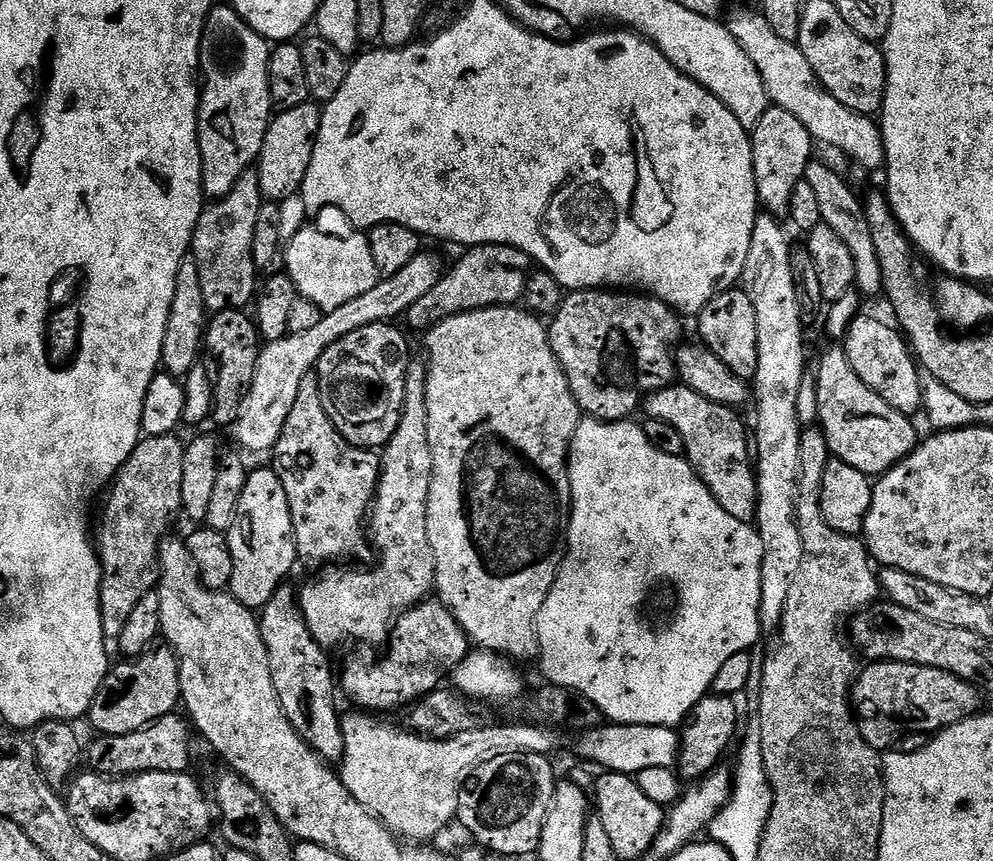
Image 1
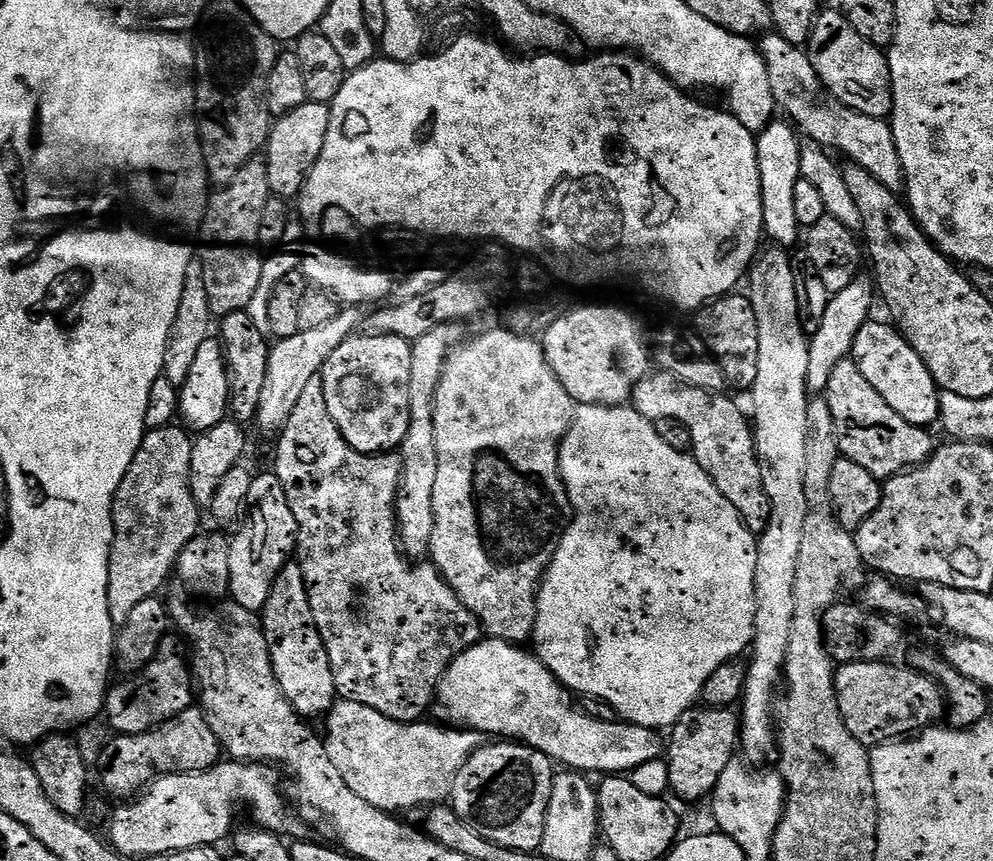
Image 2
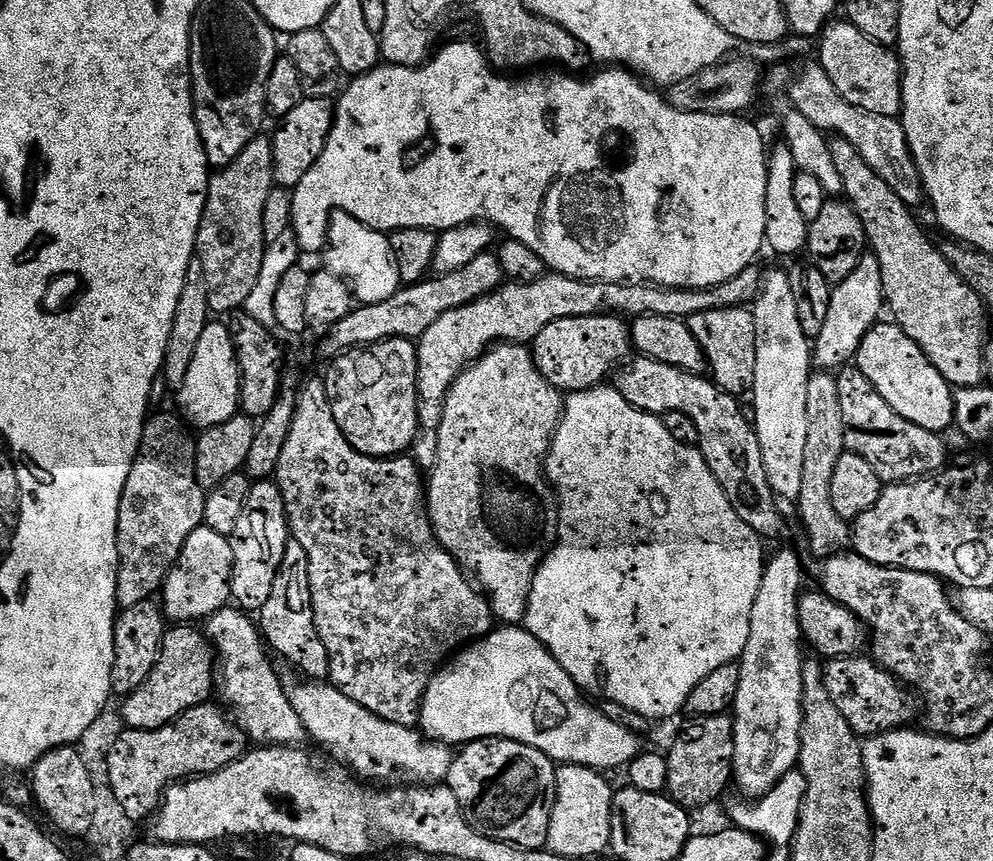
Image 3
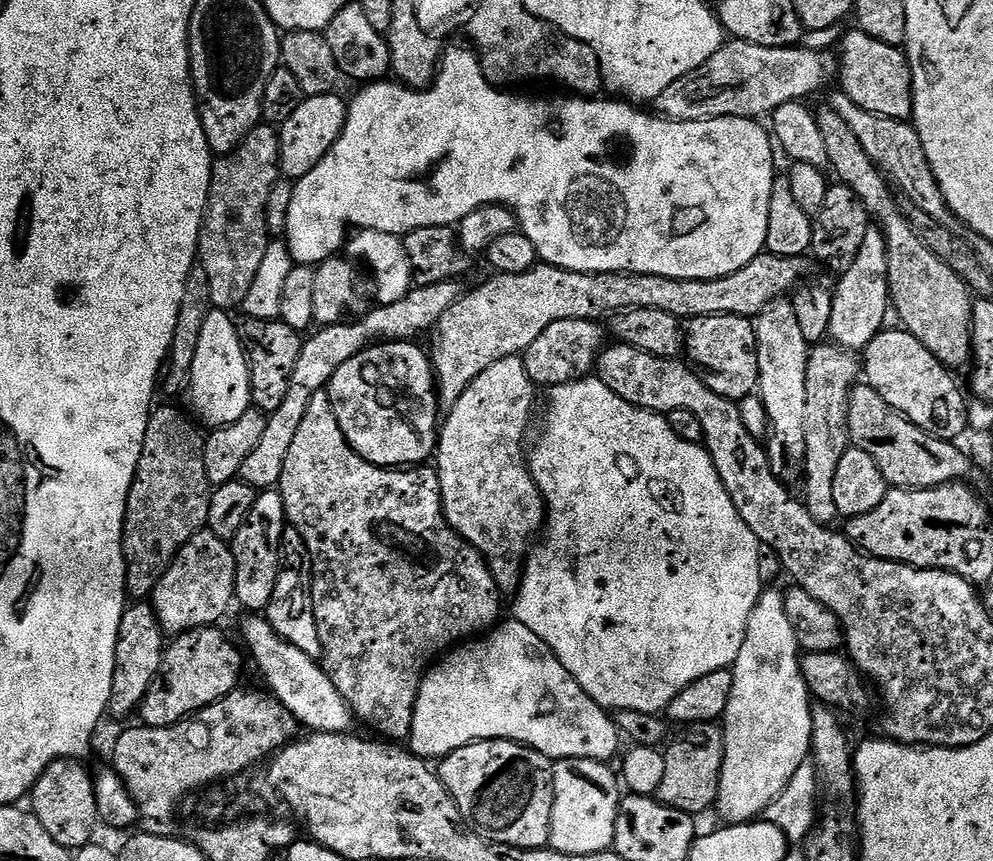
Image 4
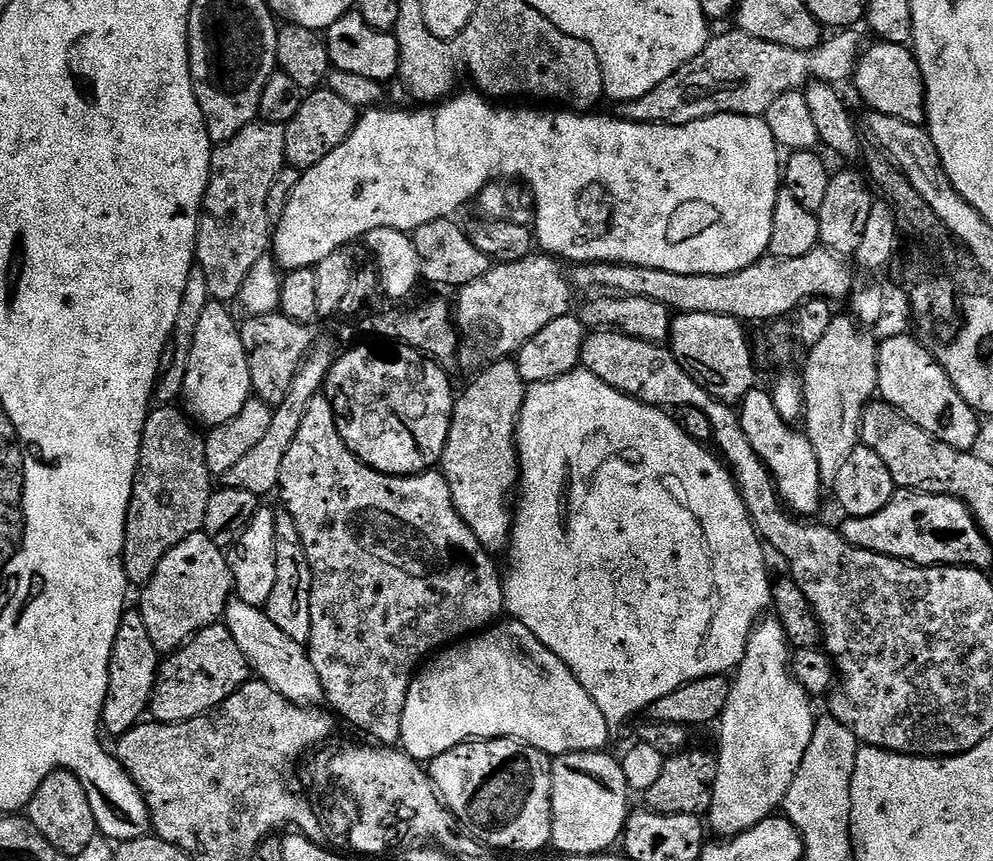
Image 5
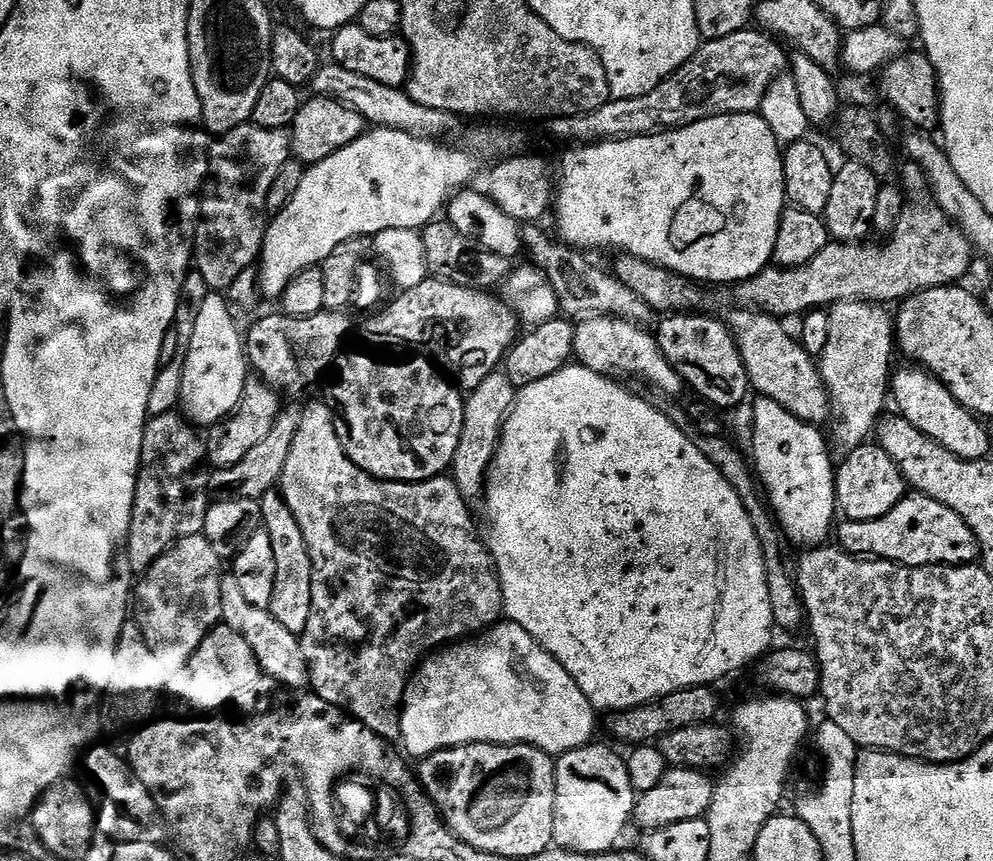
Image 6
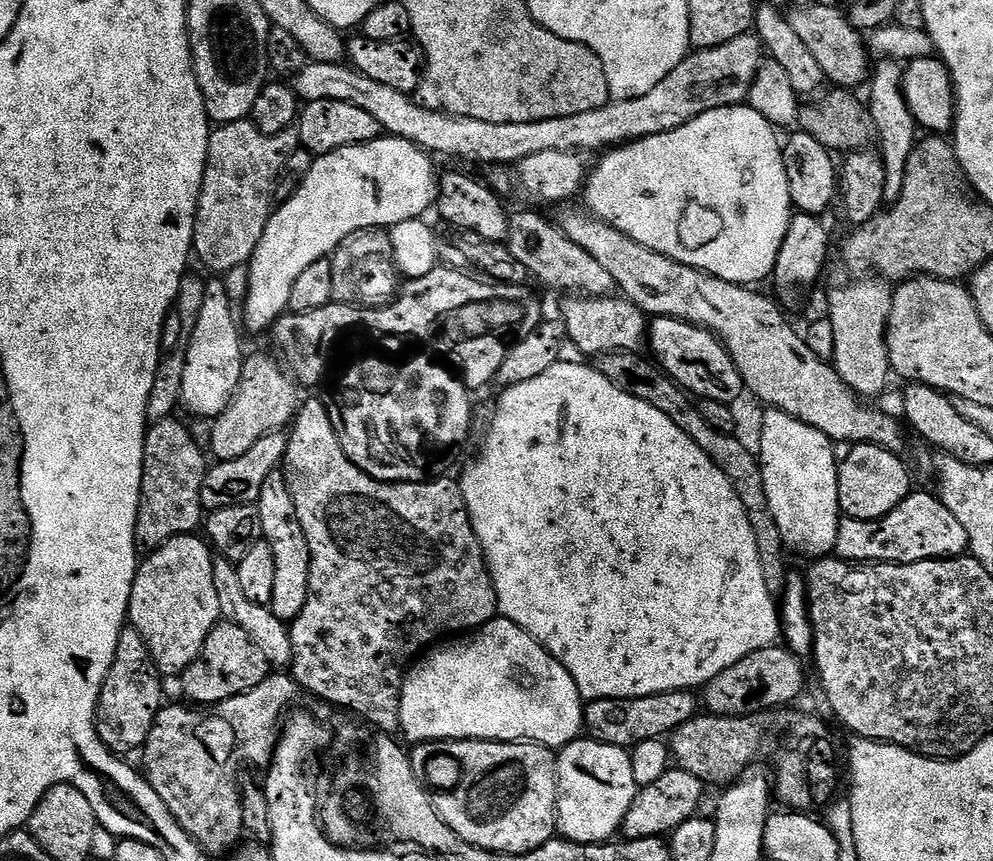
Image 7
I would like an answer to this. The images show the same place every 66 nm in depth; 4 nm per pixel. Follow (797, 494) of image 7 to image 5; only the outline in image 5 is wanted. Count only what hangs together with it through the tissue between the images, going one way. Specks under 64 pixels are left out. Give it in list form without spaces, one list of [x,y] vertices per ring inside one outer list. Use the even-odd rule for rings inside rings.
[[[757,386],[748,391],[741,401],[738,411],[742,430],[754,447],[754,452],[762,458],[764,465],[776,482],[777,492],[789,511],[802,518],[810,518],[820,508],[820,490],[824,488],[821,472],[818,470],[817,455],[807,435],[794,430],[789,421],[778,414],[771,393]]]

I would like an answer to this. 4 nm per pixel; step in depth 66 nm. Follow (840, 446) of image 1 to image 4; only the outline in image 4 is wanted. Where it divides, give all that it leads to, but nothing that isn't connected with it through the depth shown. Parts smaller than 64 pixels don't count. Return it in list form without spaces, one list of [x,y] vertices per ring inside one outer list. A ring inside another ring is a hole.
[[[864,382],[857,383],[848,400],[848,439],[851,447],[866,450],[866,454],[878,462],[878,470],[882,470],[892,488],[937,488],[963,481],[972,468],[967,454],[956,448],[960,446],[926,434],[926,430],[914,426],[914,422],[890,407]]]

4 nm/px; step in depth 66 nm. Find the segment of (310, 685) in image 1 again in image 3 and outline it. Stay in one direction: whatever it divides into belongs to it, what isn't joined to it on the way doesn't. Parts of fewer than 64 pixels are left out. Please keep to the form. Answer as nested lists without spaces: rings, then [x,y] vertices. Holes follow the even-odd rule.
[[[289,539],[282,566],[278,570],[278,578],[274,578],[274,590],[270,590],[270,598],[258,614],[258,628],[267,647],[277,657],[280,655],[282,659],[289,660],[301,672],[297,672],[301,677],[312,682],[320,682],[327,677],[328,655],[314,622],[306,550],[302,550],[296,540]]]

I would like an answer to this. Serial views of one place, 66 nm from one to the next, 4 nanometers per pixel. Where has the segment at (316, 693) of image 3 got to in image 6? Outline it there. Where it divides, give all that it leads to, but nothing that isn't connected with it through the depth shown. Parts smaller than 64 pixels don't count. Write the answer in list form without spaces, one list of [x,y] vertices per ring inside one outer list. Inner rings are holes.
[[[230,574],[222,575],[222,614],[220,618],[223,623],[238,630],[238,634],[242,634],[242,638],[246,638],[246,643],[250,645],[250,650],[254,650],[254,658],[258,658],[260,671],[265,677],[275,680],[279,685],[290,690],[300,690],[308,684],[308,667],[306,660],[302,658],[299,635],[286,630],[286,626],[282,626],[282,622],[278,622],[278,618],[274,618],[267,608],[259,608],[253,606],[251,602],[246,602],[242,589],[238,587],[238,578],[234,578]]]

